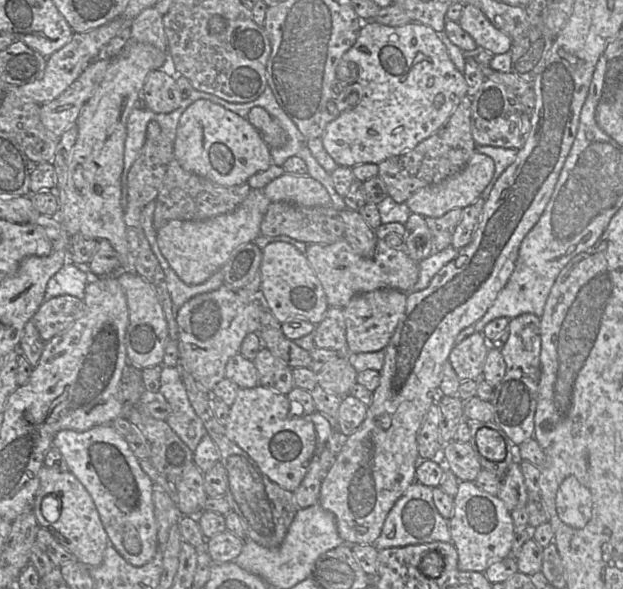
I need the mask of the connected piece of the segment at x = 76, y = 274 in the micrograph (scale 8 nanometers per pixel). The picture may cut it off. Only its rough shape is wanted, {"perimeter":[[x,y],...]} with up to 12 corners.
{"perimeter":[[67,262],[48,281],[45,299],[72,295],[83,300],[87,266]]}

